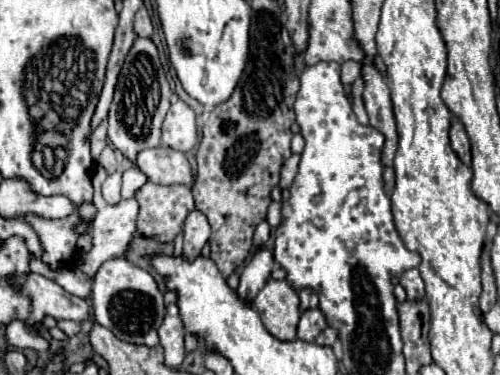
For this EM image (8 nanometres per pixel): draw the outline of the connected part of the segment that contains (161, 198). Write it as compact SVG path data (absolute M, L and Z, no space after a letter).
M147 183L137 191L139 201L139 233L151 237L157 235L161 241L173 241L181 231L187 213L195 207L191 189L185 185L155 185Z

